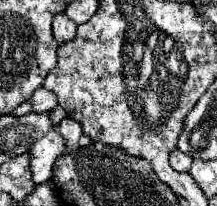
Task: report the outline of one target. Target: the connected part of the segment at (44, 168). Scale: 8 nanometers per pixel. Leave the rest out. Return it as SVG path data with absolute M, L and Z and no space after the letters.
M51 129L47 135L43 135L31 145L27 155L31 159L31 173L35 183L45 183L53 177L51 173L53 163L63 153L63 149L65 149L65 143L63 143L63 137L57 133L57 129Z

